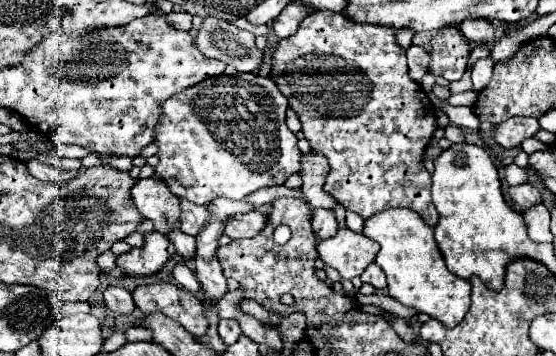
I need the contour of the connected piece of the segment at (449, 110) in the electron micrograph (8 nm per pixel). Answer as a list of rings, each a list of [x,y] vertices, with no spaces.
[[[439,102],[435,104],[435,108],[443,114],[447,114],[449,118],[449,124],[453,126],[459,126],[459,128],[473,128],[477,130],[479,126],[479,118],[473,114],[471,108],[465,108],[465,106],[451,106],[447,102]]]

